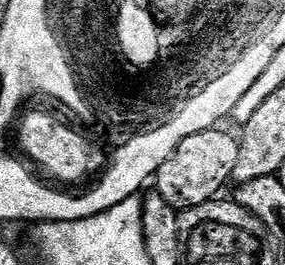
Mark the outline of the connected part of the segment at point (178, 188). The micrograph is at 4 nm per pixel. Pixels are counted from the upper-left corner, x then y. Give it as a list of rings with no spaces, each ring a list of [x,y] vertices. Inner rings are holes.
[[[213,129],[194,133],[194,137],[186,137],[174,153],[161,165],[154,176],[154,189],[177,212],[186,211],[203,203],[213,202],[216,195],[227,183],[230,183],[234,173],[234,165],[238,165],[238,149],[240,140],[235,134],[227,135],[224,129]]]

